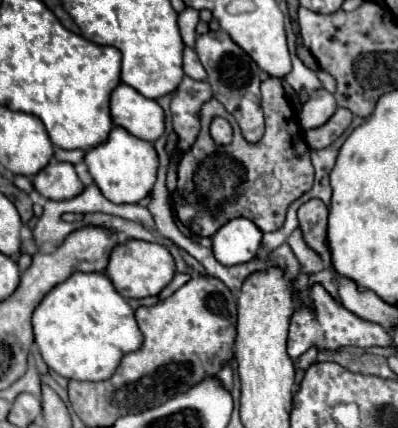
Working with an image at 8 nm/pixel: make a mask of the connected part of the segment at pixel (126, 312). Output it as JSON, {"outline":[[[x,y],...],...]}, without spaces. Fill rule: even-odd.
{"outline":[[[75,272],[57,284],[35,308],[33,332],[45,364],[73,380],[107,380],[123,354],[137,350],[143,342],[133,308],[101,272]]]}

